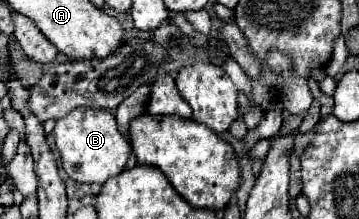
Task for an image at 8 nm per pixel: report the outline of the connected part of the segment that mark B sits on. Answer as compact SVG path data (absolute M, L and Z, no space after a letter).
M77 108L65 118L57 120L53 134L57 140L57 148L61 152L61 166L75 182L105 184L109 178L121 174L127 168L131 144L119 132L115 116L109 110Z

